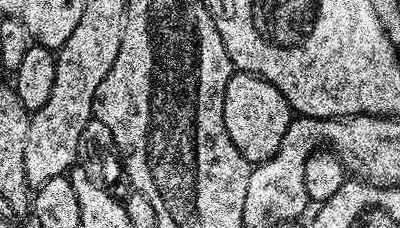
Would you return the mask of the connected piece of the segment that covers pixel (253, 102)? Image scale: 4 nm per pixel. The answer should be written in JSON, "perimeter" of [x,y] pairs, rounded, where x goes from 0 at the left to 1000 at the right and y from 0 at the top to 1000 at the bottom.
{"perimeter":[[[588,320],[568,355],[563,439],[558,443],[558,531],[568,548],[568,583],[608,671],[608,689],[625,724],[640,724],[668,706],[700,645],[708,592],[728,526],[728,474],[723,452],[663,346],[620,320]]]}

